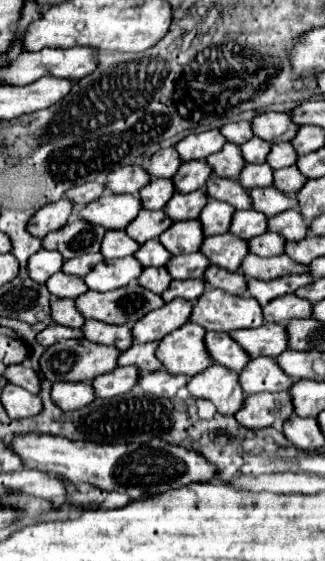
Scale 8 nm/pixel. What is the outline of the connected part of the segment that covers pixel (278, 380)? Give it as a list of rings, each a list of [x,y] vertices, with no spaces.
[[[254,358],[244,366],[242,374],[238,374],[238,384],[244,394],[282,392],[292,386],[292,378],[284,376],[284,372],[280,372],[276,360]]]

